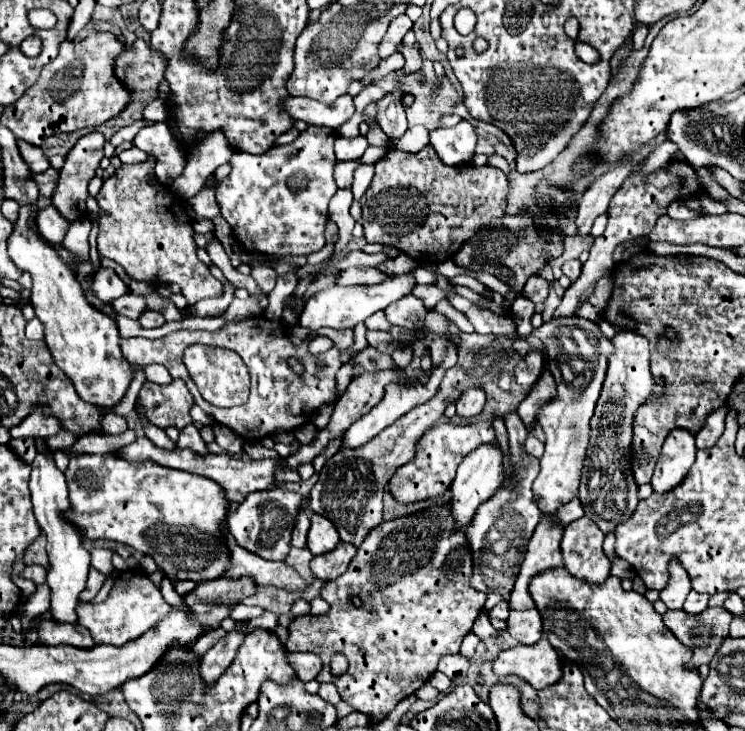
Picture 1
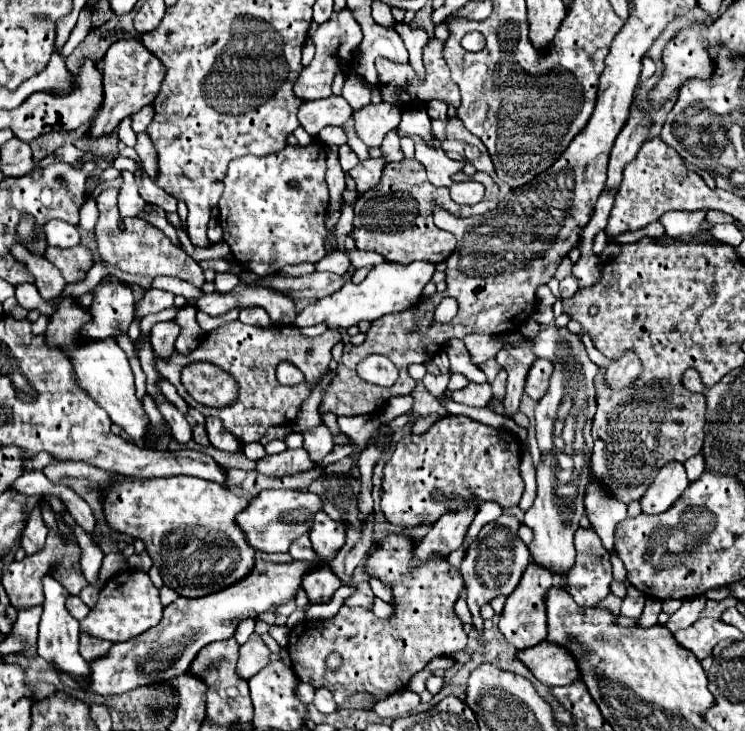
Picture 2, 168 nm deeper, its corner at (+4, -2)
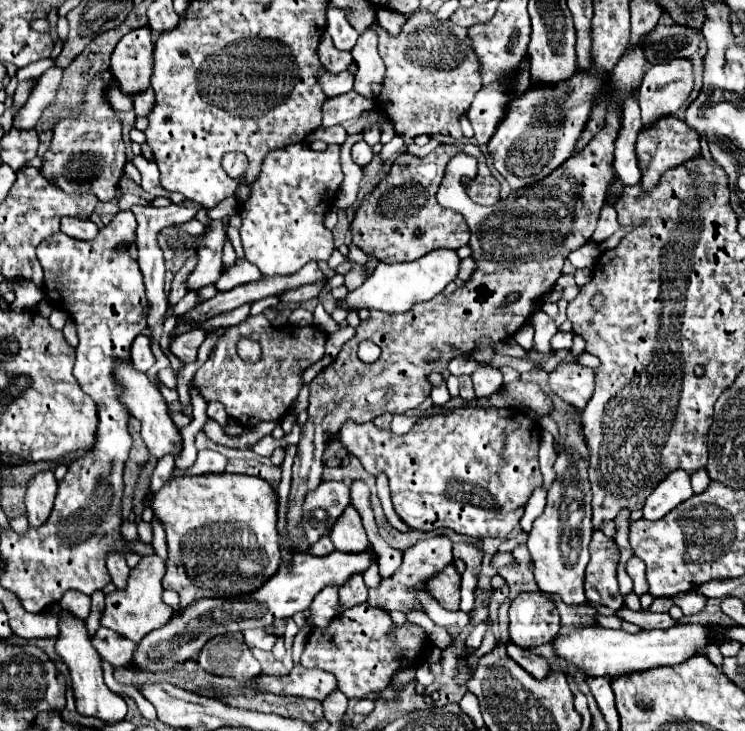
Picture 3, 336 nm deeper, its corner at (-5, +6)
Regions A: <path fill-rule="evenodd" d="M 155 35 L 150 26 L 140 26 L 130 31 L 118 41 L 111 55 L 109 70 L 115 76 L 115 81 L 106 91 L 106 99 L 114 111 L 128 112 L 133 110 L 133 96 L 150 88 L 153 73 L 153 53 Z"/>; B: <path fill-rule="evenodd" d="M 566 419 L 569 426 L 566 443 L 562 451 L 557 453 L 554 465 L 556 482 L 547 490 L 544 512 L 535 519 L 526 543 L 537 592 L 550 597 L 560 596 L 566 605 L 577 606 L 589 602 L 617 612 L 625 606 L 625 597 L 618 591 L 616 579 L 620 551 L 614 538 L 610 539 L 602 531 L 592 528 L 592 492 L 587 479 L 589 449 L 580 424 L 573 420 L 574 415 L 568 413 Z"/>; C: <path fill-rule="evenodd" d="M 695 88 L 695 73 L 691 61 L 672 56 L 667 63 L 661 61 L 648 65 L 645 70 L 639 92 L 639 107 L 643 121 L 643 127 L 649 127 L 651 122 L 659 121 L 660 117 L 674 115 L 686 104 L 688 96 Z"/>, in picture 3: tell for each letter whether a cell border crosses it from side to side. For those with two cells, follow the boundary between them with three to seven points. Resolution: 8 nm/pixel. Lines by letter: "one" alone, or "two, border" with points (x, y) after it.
A: two, border (114, 81), (125, 95), (127, 94), (132, 98)
B: two, border (593, 530), (588, 544), (589, 557), (584, 570), (583, 589), (587, 601)
C: one

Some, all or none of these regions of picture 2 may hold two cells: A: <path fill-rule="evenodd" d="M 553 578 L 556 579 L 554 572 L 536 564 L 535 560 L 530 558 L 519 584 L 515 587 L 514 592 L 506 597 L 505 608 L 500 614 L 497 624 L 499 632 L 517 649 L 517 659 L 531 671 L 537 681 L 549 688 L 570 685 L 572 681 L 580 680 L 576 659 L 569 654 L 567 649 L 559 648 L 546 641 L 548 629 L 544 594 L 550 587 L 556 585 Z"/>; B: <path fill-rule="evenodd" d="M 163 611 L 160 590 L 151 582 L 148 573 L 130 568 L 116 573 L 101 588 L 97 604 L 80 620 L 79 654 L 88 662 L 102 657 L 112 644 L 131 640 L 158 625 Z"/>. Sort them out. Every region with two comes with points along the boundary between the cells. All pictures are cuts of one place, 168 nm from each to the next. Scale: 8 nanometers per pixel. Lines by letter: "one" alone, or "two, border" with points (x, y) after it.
A: two, border (545, 640), (531, 646), (517, 650)
B: two, border (80, 632), (105, 639), (111, 644)

